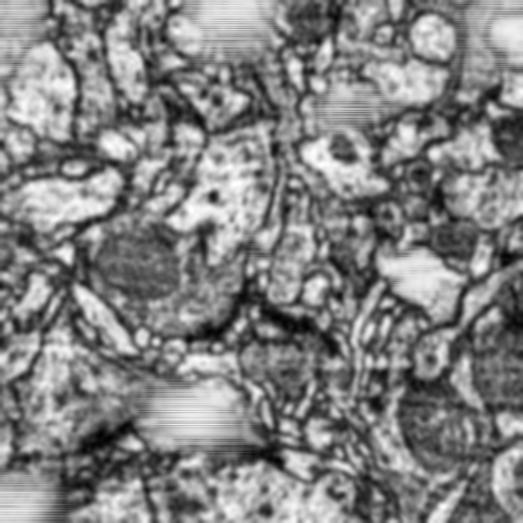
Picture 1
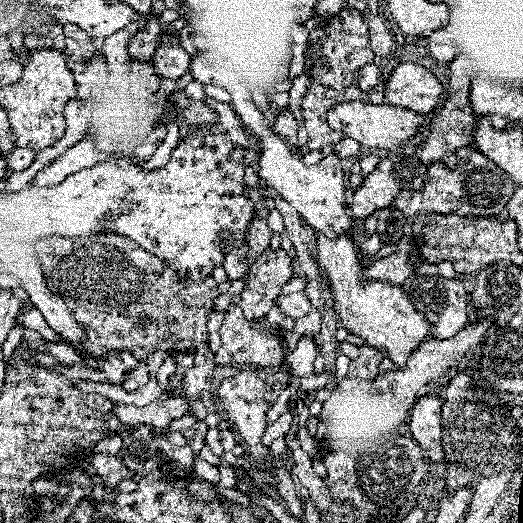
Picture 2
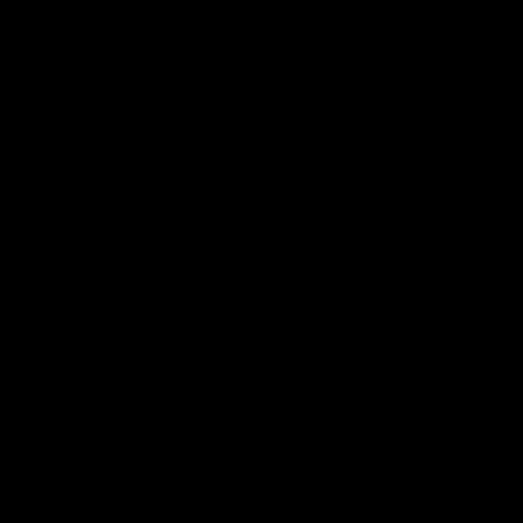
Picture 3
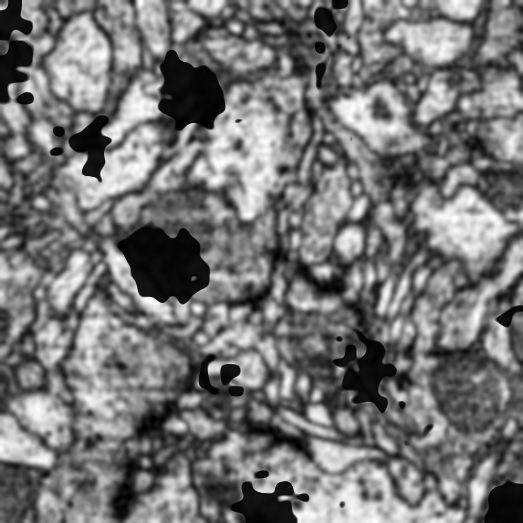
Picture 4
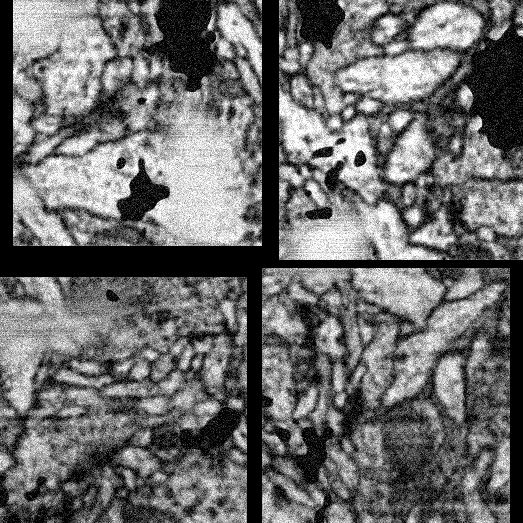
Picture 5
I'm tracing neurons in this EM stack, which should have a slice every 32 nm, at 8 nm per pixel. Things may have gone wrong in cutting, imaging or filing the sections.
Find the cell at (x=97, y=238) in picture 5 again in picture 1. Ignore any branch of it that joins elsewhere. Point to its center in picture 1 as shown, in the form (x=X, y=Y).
(x=154, y=280)

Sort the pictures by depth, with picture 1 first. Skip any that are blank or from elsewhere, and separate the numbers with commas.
1, 4, 2, 5

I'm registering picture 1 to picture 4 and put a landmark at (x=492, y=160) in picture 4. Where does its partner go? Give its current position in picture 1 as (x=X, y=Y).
(x=449, y=216)

